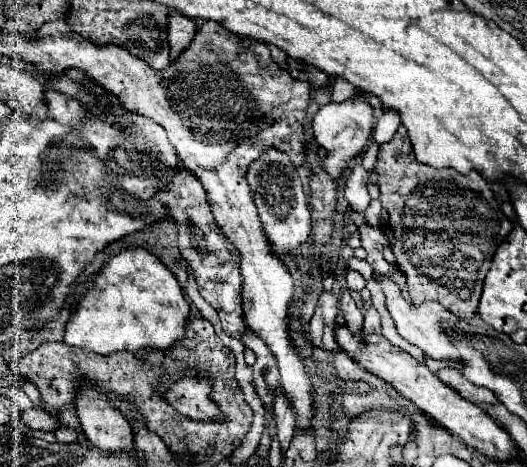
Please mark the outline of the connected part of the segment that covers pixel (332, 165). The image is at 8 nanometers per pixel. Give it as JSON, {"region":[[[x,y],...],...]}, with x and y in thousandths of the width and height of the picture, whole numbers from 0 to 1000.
{"region":[[[679,197],[672,210],[664,210],[649,223],[626,218],[626,223],[619,223],[603,236],[603,244],[596,248],[596,270],[592,274],[596,274],[600,304],[622,330],[622,338],[615,347],[615,360],[626,373],[626,381],[645,385],[660,368],[660,360],[668,351],[668,338],[679,334],[691,321],[691,313],[694,313],[694,304],[706,287],[706,261],[710,261],[706,257],[706,227],[687,210],[687,197]]]}

